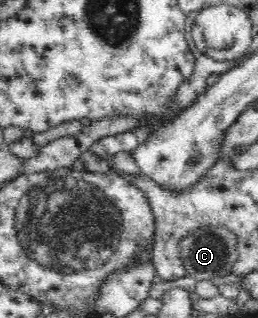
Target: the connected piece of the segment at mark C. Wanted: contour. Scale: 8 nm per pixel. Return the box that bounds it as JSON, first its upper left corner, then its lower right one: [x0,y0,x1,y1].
[178,225,239,282]

